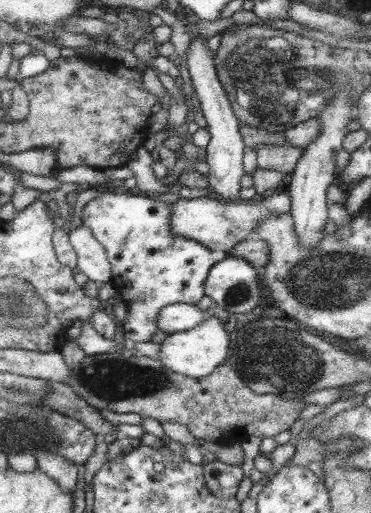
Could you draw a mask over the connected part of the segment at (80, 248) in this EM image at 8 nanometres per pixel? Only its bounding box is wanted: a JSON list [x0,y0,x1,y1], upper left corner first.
[69,225,111,283]

